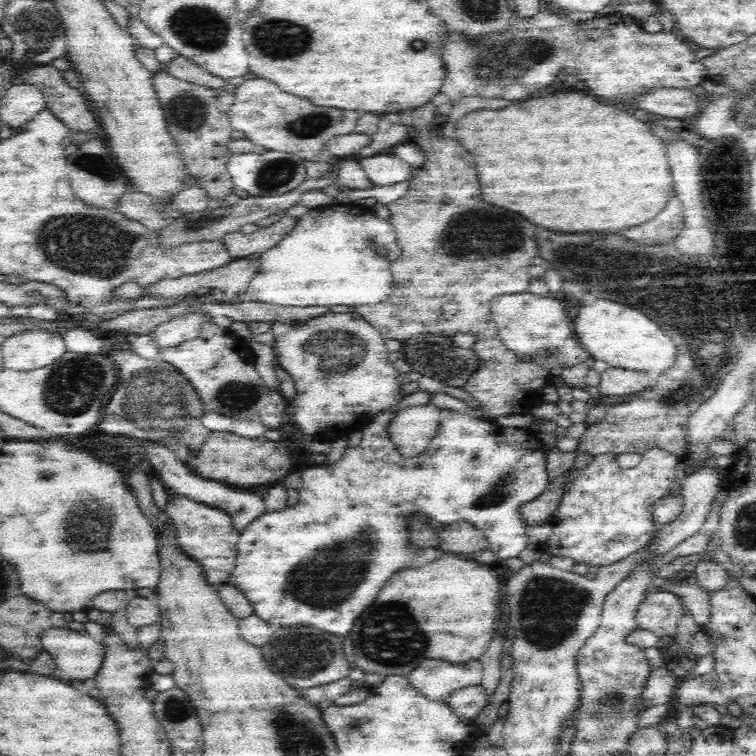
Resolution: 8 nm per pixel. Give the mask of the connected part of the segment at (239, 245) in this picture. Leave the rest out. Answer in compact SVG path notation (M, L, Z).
M282 217L269 226L256 228L251 234L240 230L225 234L221 241L232 258L250 258L252 254L262 254L276 246L284 236L288 236L296 222L296 217Z

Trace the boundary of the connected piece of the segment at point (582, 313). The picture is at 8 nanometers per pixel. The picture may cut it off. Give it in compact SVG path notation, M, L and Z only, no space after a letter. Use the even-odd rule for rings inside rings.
M597 299L590 305L581 306L572 326L580 345L591 357L606 362L610 368L648 373L654 382L658 380L658 374L676 364L678 349L664 330L646 314L618 302Z

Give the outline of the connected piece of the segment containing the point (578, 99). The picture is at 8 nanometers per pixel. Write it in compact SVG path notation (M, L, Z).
M568 92L568 94L556 94L556 96L546 96L546 98L534 98L534 100L526 100L520 104L512 104L508 108L502 110L475 110L470 114L466 114L464 118L460 118L456 124L453 135L456 140L463 146L476 160L478 166L478 182L480 182L480 192L482 198L488 204L518 212L520 216L524 216L528 222L542 226L546 230L554 230L554 232L618 232L624 228L632 228L638 224L644 224L648 220L652 220L658 212L664 210L668 198L674 194L672 190L672 174L670 174L670 166L668 166L668 158L666 158L666 148L664 142L660 138L654 136L654 132L648 130L650 124L644 124L634 118L632 114L626 114L626 111L614 108L612 104L600 104L598 100L594 100L592 96L584 96L578 92Z

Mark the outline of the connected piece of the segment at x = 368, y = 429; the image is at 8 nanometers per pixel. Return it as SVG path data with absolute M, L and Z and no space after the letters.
M418 391L411 395L402 397L395 406L382 410L380 414L376 414L369 422L362 423L359 428L362 430L362 439L359 445L355 447L347 447L346 452L336 464L325 465L307 465L306 468L300 470L302 478L302 487L299 491L298 502L291 507L286 507L284 510L266 511L261 514L256 520L253 520L239 536L237 544L237 561L232 571L230 578L225 582L229 585L234 585L238 590L242 591L245 598L252 605L253 613L256 616L264 619L274 629L288 628L294 626L310 626L333 634L334 636L346 636L352 626L355 625L356 618L364 613L366 606L370 606L378 594L378 590L384 586L384 582L396 574L400 568L404 568L406 564L410 564L412 560L416 560L420 556L418 550L408 546L408 518L414 518L414 514L424 514L431 519L435 519L444 525L449 525L458 521L471 522L478 530L481 530L489 542L488 549L492 550L500 560L506 558L516 558L526 548L528 543L528 526L519 513L519 508L536 497L539 497L551 483L548 480L547 473L547 448L529 428L512 428L501 427L498 423L492 420L484 421L472 418L462 412L456 410L441 409L441 420L439 431L434 434L432 440L422 454L414 458L403 458L399 451L394 447L392 439L388 437L388 424L394 418L399 409L409 406L426 405L431 402L432 394L424 391Z

